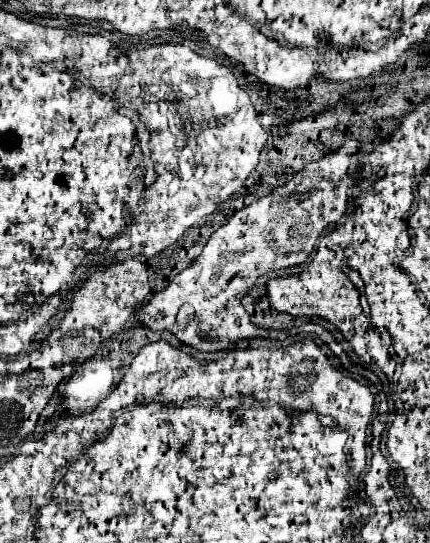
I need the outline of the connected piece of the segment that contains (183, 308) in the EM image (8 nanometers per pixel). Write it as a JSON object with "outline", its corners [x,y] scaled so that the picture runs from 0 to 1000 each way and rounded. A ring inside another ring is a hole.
{"outline":[[[828,260],[795,267],[772,285],[716,300],[670,337],[628,359],[549,389],[474,451],[470,466],[414,503],[386,532],[358,540],[321,569],[321,591],[344,606],[400,610],[423,632],[465,646],[530,643],[540,628],[577,621],[656,621],[651,606],[614,606],[581,591],[563,562],[577,532],[619,503],[707,484],[735,459],[753,422],[795,411],[809,389],[814,344],[833,330],[833,300],[847,271]],[[474,624],[502,624],[507,635],[470,635]]]}

